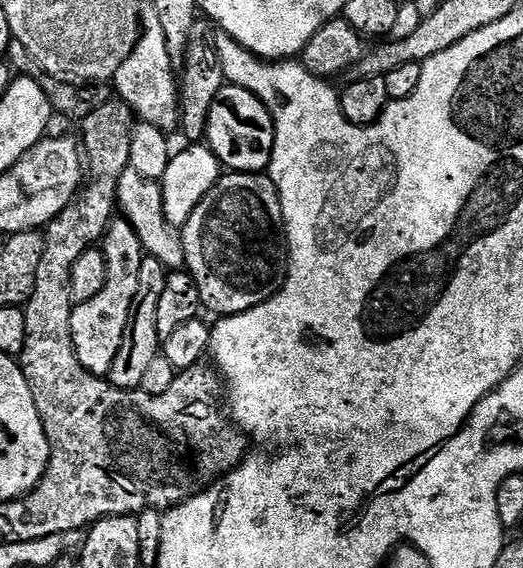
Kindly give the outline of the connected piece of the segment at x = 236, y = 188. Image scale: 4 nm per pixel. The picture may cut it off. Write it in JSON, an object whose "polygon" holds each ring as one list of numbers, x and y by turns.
{"polygon":[[264,172,221,175,210,193,199,203,179,229,181,246,185,252,185,269,201,296,201,304,221,317,233,317,247,311,281,290,289,264,287,238,283,232,285,220,281,214,281,200,275,183]]}

